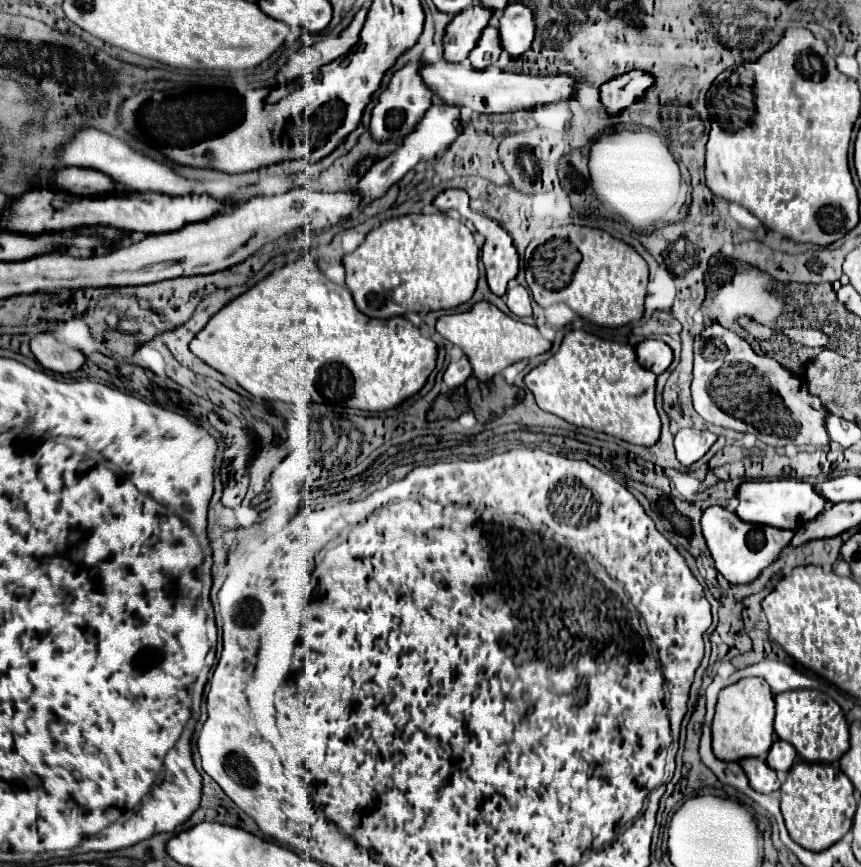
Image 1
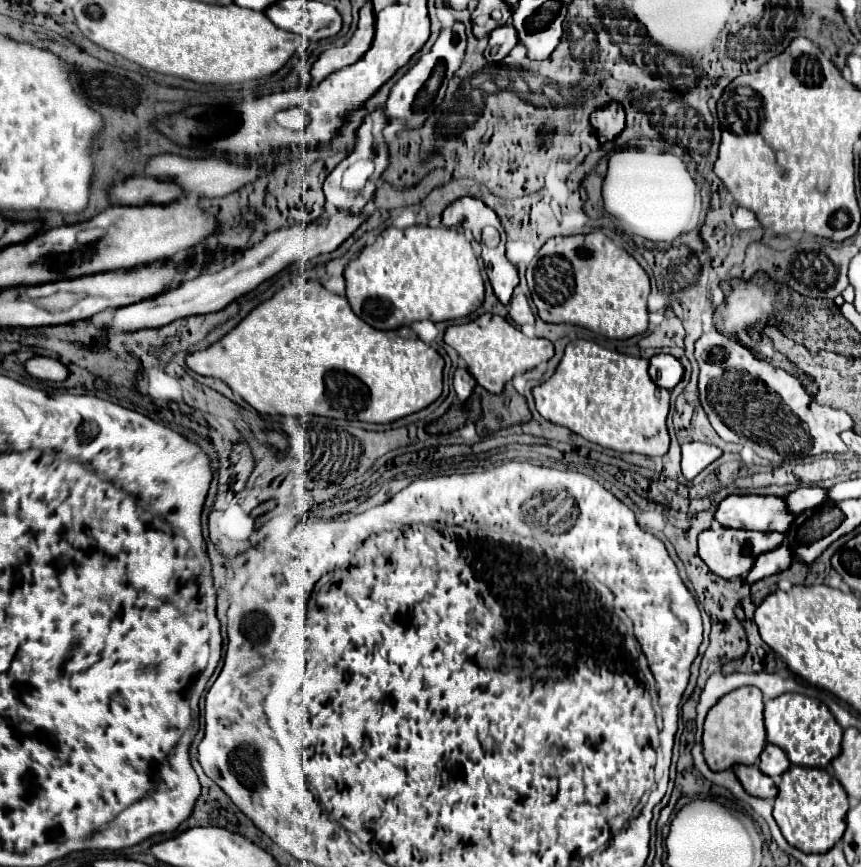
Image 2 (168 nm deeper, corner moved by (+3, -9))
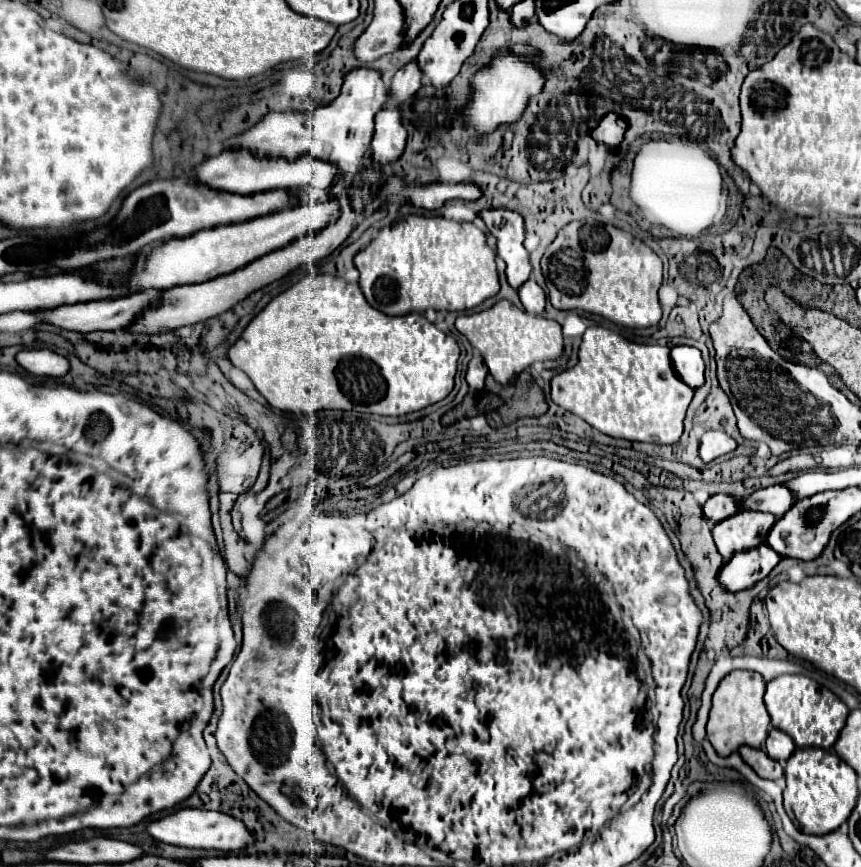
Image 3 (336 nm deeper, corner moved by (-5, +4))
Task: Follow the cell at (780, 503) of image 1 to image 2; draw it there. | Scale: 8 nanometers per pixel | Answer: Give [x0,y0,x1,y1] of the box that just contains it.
[715,495,793,531]

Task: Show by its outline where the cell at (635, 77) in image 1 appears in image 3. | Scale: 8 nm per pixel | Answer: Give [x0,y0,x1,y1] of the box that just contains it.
[591,112,627,150]

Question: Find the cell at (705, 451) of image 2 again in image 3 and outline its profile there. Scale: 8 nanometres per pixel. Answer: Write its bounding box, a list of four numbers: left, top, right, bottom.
[699,430,737,462]

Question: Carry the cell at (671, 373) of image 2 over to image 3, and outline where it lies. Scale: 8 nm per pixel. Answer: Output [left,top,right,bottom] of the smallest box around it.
[671,346,705,388]

